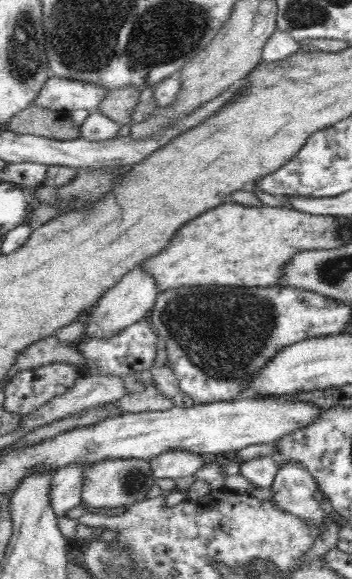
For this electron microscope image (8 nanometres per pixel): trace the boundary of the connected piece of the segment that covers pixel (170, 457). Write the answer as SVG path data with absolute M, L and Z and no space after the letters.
M164 451L158 457L152 457L151 465L155 479L178 479L196 475L199 469L206 465L200 453L190 453L189 451Z

